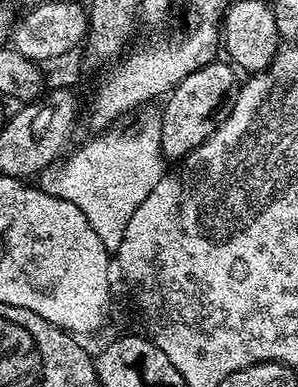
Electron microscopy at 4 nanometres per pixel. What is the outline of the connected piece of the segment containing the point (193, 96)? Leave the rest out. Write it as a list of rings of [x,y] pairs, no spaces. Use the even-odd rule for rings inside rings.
[[[230,63],[206,64],[193,70],[167,93],[165,97],[167,105],[164,106],[163,117],[159,120],[157,141],[160,152],[168,161],[170,159],[175,160],[174,162],[182,161],[183,157],[203,145],[208,136],[215,131],[217,117],[220,115],[219,107],[223,103],[226,105],[229,97],[236,91],[235,75],[236,69]]]

